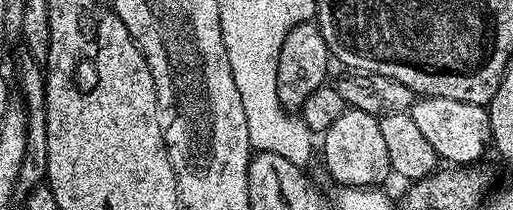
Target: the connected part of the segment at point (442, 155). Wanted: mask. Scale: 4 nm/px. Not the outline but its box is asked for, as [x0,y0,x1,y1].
[410,97,492,167]

